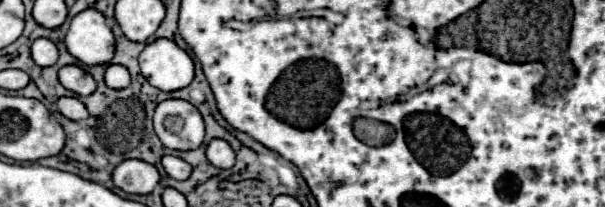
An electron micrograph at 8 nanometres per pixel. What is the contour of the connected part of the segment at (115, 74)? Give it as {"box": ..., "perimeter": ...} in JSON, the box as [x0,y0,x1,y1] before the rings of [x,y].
{"box":[104,65,130,89],"perimeter":[[[108,65],[104,81],[112,89],[124,89],[130,83],[130,73],[128,73],[128,69],[124,65]]]}

